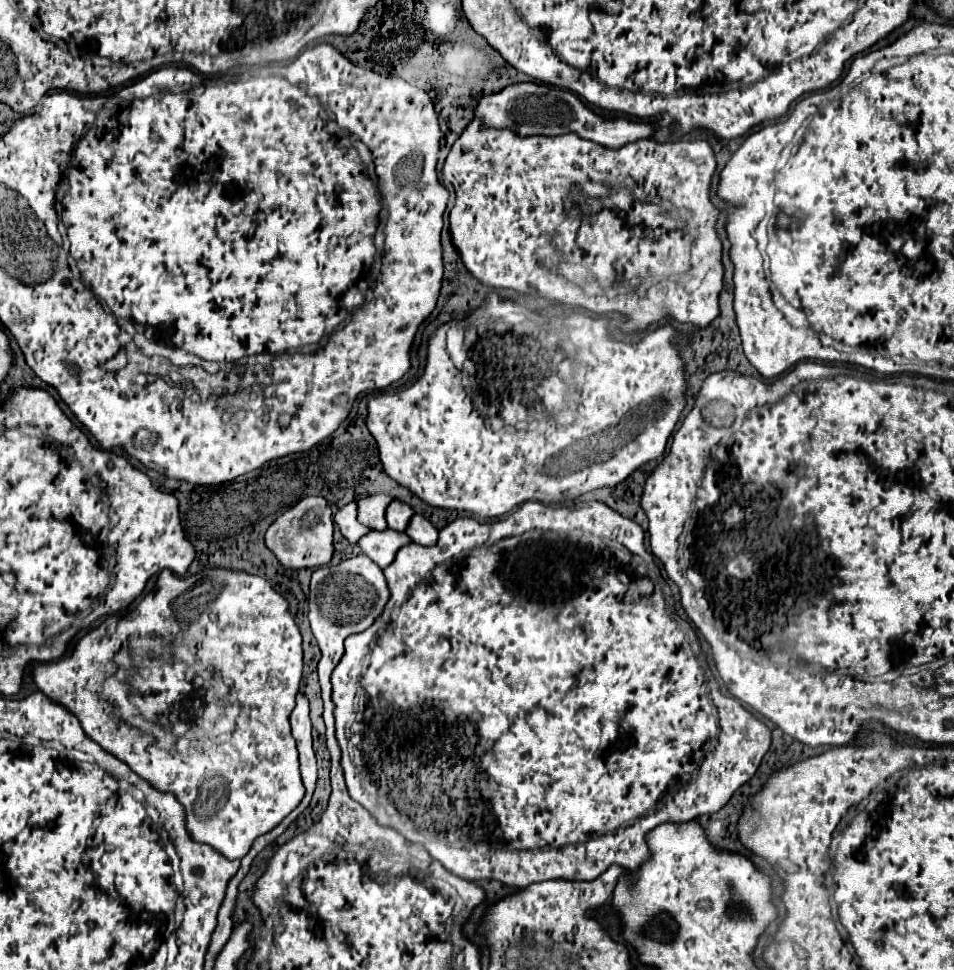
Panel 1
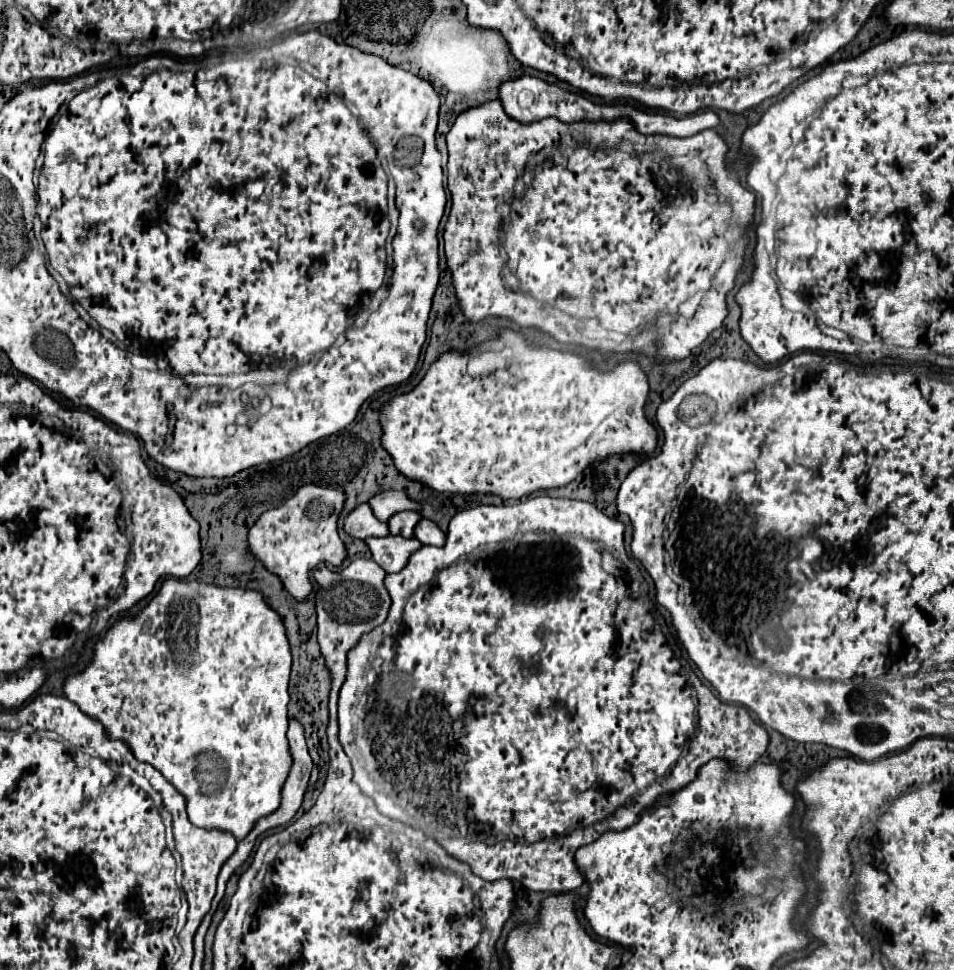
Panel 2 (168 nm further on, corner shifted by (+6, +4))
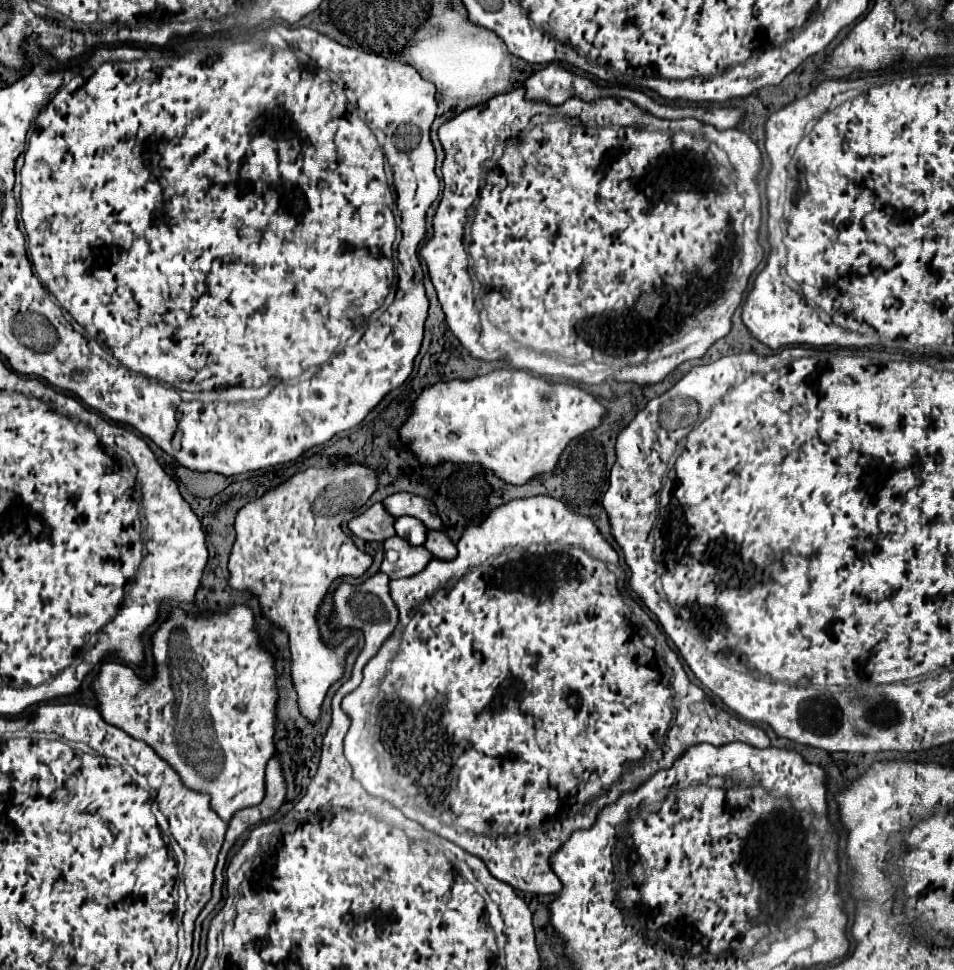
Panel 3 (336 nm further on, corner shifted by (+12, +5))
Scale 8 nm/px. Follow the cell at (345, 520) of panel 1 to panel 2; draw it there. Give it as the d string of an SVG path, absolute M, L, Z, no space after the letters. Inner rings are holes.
M362 503L358 505L348 517L346 517L346 523L344 523L344 531L352 537L358 537L358 539L368 539L368 537L386 537L390 535L388 531L388 523L384 521L378 521L372 513L372 507L368 503Z

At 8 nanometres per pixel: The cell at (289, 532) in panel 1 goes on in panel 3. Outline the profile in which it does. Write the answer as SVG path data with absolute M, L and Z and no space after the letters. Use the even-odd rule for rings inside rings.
M338 464L338 466L328 466L328 468L324 468L324 470L308 468L306 472L294 474L286 484L282 484L282 486L278 486L278 488L266 492L262 498L258 498L258 500L254 500L254 502L246 504L246 506L238 512L238 516L236 516L236 524L234 524L234 528L236 528L236 542L234 542L234 548L232 548L232 554L230 554L230 562L228 562L230 586L236 588L236 590L250 590L252 594L256 594L258 600L260 600L260 606L262 606L264 614L266 614L276 626L280 626L280 628L284 628L284 630L288 632L288 636L290 636L290 650L292 650L292 680L294 680L294 686L296 686L296 692L298 692L300 712L302 712L308 720L312 720L312 722L320 716L320 704L322 704L322 700L324 700L328 688L330 688L336 680L342 678L342 672L344 672L344 656L346 656L346 652L356 644L356 638L352 638L352 636L350 636L338 650L332 650L332 648L328 648L326 644L320 642L320 638L318 638L318 626L316 626L316 608L318 608L318 602L322 600L322 596L324 596L326 590L330 588L332 580L336 580L336 578L340 578L340 576L360 576L360 574L364 574L364 572L368 570L368 566L372 564L372 558L370 558L368 554L360 552L360 550L354 546L352 538L348 538L348 536L342 532L342 528L340 528L340 524L342 524L342 510L358 510L360 506L364 506L364 502L372 496L374 490L376 490L376 474L374 474L370 468L364 468L364 466L358 466L358 464L350 464L350 466L340 466L340 464Z

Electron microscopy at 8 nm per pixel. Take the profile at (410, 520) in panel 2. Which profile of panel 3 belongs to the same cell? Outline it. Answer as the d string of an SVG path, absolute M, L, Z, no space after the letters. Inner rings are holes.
M400 516L396 518L396 534L404 540L408 540L412 546L420 546L426 540L426 526L420 524L420 520L410 518L410 516Z

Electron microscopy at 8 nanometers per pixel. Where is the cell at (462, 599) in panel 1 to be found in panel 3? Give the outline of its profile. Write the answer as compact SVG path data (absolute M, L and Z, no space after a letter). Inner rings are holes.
M542 494L502 504L500 508L494 508L482 522L464 526L456 544L458 556L454 560L432 558L424 572L390 580L390 596L400 612L396 630L384 642L378 654L364 666L364 678L360 686L342 700L342 710L350 718L350 728L344 738L344 756L362 788L370 796L390 802L406 818L420 822L426 830L432 830L434 834L478 856L494 878L530 894L558 894L562 884L552 872L550 856L562 848L564 840L568 840L568 836L572 836L576 830L592 828L596 814L604 806L614 804L624 792L634 792L658 770L670 768L690 746L702 742L712 746L724 746L730 742L744 742L754 748L770 746L770 740L762 728L722 710L702 688L688 680L684 670L674 672L668 666L666 660L678 660L678 656L664 656L656 638L648 634L648 630L638 622L634 612L624 602L618 590L618 578L614 574L620 566L618 554L604 540L606 538L588 516L574 514L562 500ZM680 684L688 684L688 690L682 690ZM688 696L692 696L692 700ZM590 804L594 806L588 808Z

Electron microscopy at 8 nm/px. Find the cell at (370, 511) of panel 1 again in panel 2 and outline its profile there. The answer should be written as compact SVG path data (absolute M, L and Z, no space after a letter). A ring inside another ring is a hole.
M386 491L386 493L378 493L370 499L370 505L374 509L374 515L380 521L388 521L392 515L400 513L400 511L420 511L422 507L412 501L406 493L402 491Z

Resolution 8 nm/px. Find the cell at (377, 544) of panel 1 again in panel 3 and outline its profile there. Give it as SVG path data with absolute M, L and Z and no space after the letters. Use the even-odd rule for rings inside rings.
M392 536L384 540L384 560L380 570L386 572L390 578L404 578L412 576L430 562L432 554L424 546L410 546L404 538Z

